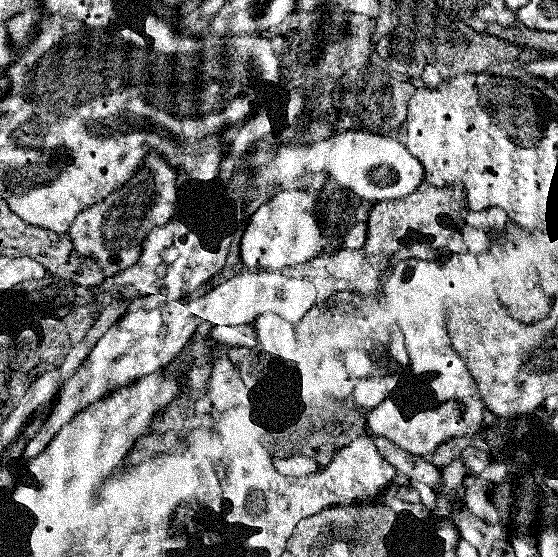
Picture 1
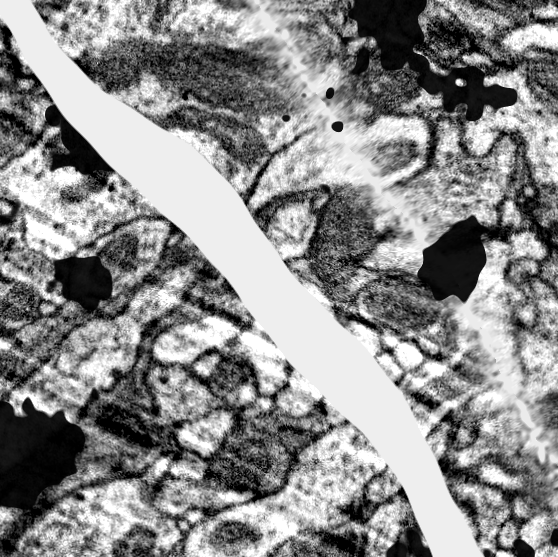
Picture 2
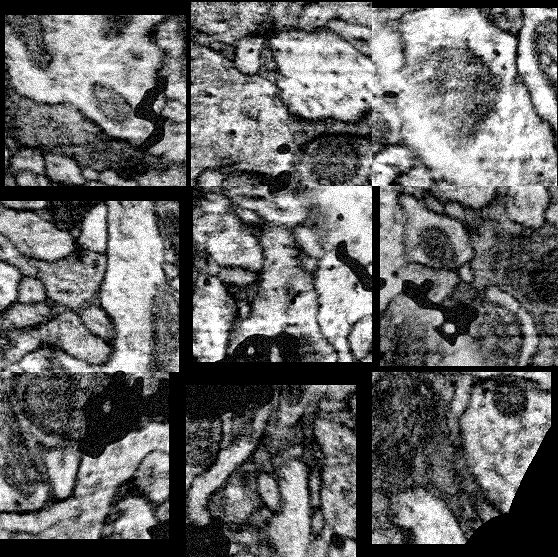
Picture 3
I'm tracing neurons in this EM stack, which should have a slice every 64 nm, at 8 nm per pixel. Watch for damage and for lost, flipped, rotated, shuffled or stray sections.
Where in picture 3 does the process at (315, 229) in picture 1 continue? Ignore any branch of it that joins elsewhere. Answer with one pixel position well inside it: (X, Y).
(63, 465)

